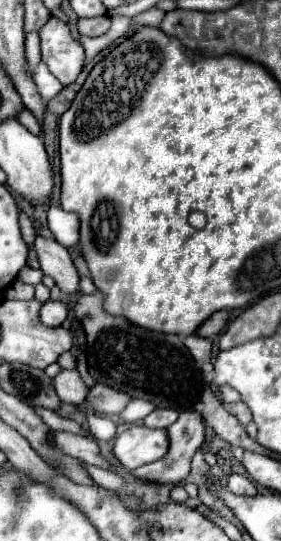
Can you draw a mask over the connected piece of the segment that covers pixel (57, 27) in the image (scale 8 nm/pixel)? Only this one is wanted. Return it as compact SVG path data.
M58 17L48 19L48 23L40 29L40 49L48 71L64 87L76 81L86 61L86 53L84 47L72 39L72 33L64 21Z

